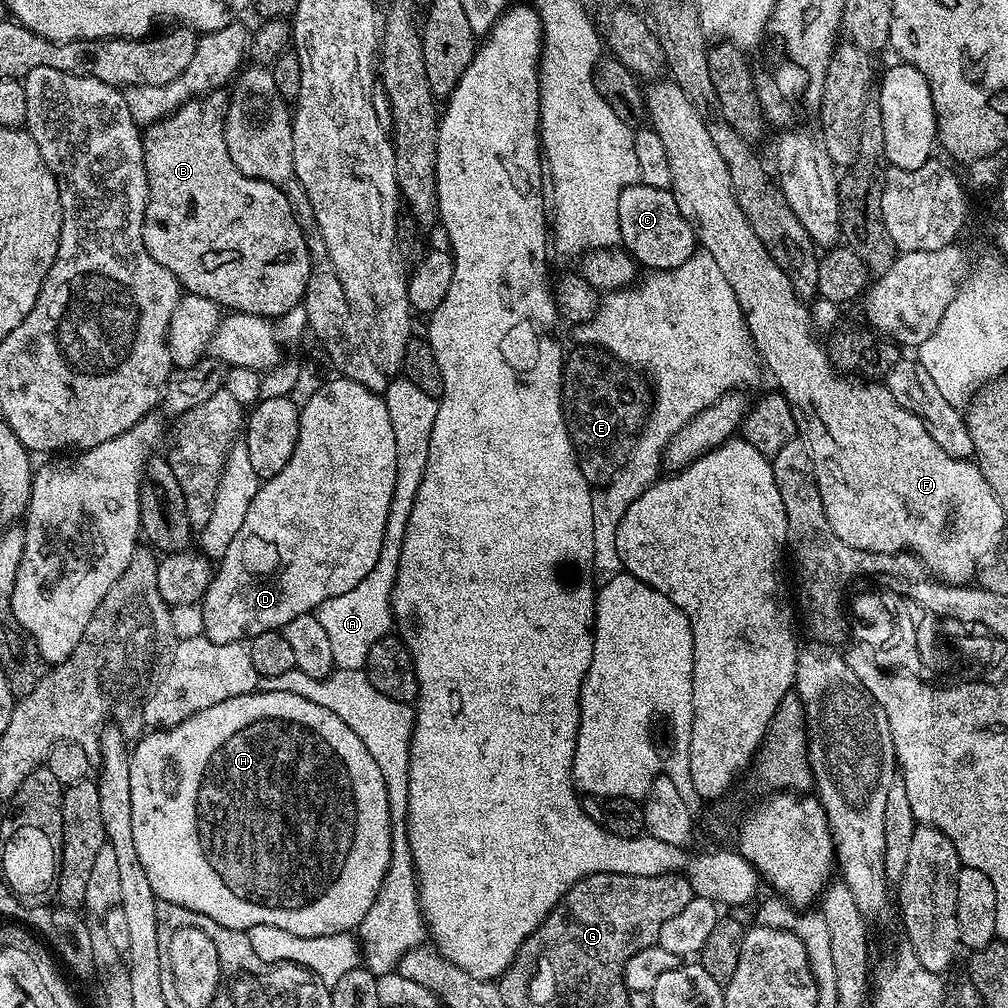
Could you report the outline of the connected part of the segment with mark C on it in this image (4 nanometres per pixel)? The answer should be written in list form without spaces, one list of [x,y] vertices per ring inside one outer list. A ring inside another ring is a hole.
[[[643,182],[629,184],[618,198],[618,222],[623,247],[637,263],[648,260],[652,270],[676,268],[697,251],[698,237],[693,225],[678,210],[671,191]]]

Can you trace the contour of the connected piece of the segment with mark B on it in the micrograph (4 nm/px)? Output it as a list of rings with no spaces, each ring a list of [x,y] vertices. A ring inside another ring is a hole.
[[[193,98],[177,108],[171,116],[157,120],[155,124],[149,124],[143,129],[144,138],[144,165],[148,175],[148,201],[146,202],[146,214],[144,215],[144,225],[142,226],[142,238],[149,254],[170,274],[176,276],[181,289],[185,293],[193,292],[202,298],[210,298],[214,303],[220,305],[221,309],[232,312],[245,312],[255,316],[265,318],[279,318],[285,316],[291,308],[297,307],[303,301],[306,290],[307,279],[310,278],[311,258],[308,253],[308,238],[300,228],[300,223],[296,221],[296,216],[292,213],[290,202],[278,186],[274,186],[265,180],[250,178],[238,170],[236,160],[230,158],[230,150],[226,146],[224,137],[224,112],[222,104],[216,98]]]

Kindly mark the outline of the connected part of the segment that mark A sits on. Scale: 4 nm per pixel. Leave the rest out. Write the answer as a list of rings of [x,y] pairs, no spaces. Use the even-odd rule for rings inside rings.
[[[392,378],[387,381],[387,388],[382,393],[386,402],[386,410],[390,410],[390,426],[394,426],[394,446],[396,447],[396,477],[394,478],[394,496],[390,498],[390,514],[386,534],[382,542],[382,554],[378,554],[378,562],[374,562],[374,570],[354,586],[354,590],[346,590],[346,594],[338,594],[338,598],[330,598],[322,602],[316,609],[318,622],[322,622],[322,630],[330,637],[330,650],[334,650],[336,668],[354,670],[363,669],[366,658],[370,654],[370,646],[393,631],[392,619],[392,587],[398,572],[398,558],[402,554],[404,531],[410,522],[410,510],[414,508],[414,498],[418,496],[418,486],[422,484],[422,474],[426,470],[426,458],[430,458],[430,430],[434,430],[434,418],[438,414],[437,397],[426,390],[414,386],[414,382],[403,378]]]

